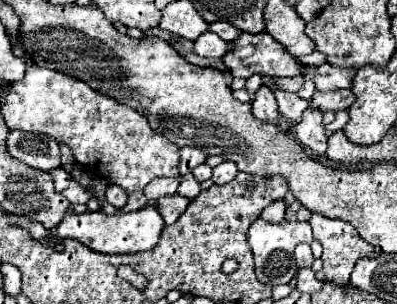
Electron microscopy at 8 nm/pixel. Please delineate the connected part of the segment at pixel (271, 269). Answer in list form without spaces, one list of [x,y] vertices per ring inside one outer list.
[[[256,219],[248,229],[248,243],[254,253],[256,263],[256,277],[264,283],[282,285],[288,283],[296,275],[296,259],[294,259],[294,247],[296,243],[312,241],[312,227],[310,223],[298,223],[298,221],[282,221],[282,223],[266,223],[264,219]]]

